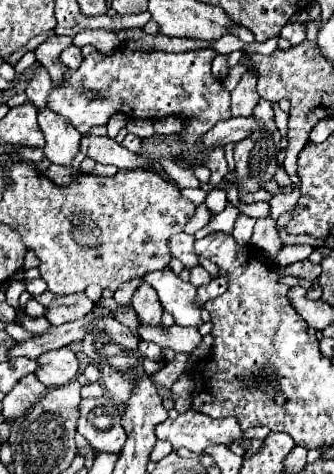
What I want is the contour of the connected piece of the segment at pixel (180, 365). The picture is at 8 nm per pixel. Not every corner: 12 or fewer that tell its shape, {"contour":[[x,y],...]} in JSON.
{"contour":[[189,354],[172,362],[151,376],[156,386],[170,388],[186,371]]}

